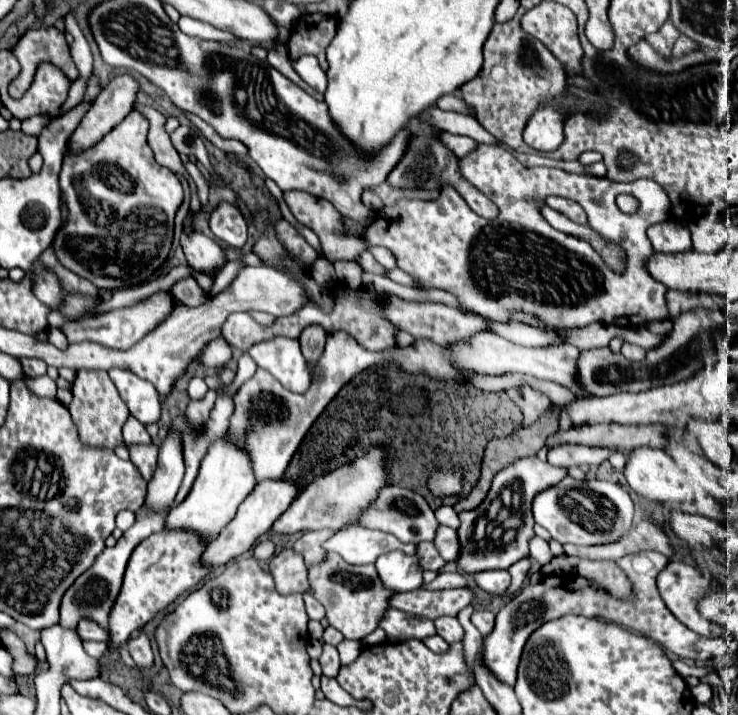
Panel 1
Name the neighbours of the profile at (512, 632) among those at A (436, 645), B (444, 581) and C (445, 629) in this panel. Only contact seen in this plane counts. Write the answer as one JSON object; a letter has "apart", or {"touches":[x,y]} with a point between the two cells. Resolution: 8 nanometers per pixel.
{"A":"apart","B":"apart","C":"apart"}

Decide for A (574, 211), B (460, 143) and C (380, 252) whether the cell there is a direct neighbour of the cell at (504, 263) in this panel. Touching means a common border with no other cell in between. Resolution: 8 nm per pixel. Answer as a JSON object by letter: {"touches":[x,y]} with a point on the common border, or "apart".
{"A":{"touches":[572,200]},"B":{"touches":[469,152]},"C":{"touches":[392,254]}}

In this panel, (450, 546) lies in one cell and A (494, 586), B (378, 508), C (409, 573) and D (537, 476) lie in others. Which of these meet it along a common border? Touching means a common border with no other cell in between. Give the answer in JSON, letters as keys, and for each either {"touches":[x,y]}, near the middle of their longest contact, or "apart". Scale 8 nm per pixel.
{"A":"apart","B":{"touches":[436,533]},"C":"apart","D":{"touches":[459,546]}}

